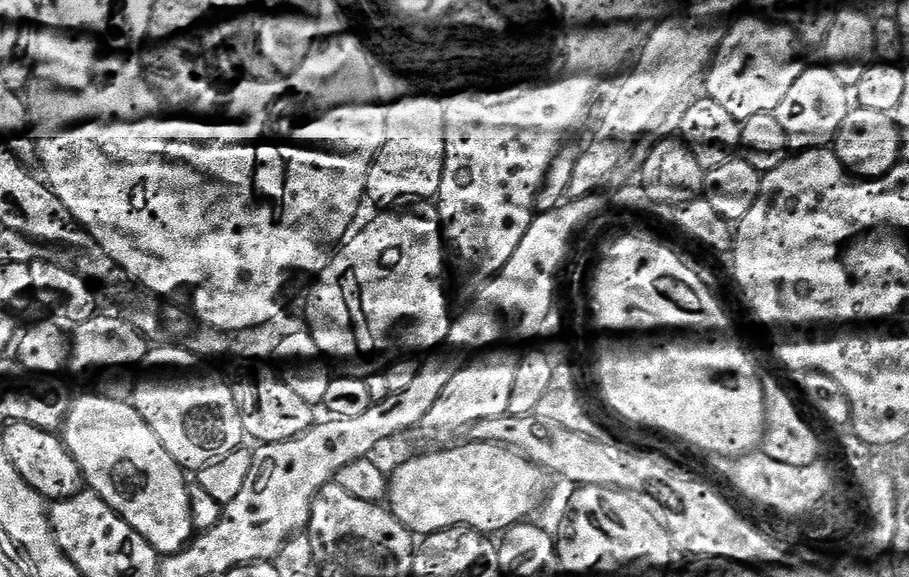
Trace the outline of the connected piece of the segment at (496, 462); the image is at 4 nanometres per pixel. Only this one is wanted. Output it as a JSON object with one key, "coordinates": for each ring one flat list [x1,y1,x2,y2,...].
{"coordinates":[[472,440,468,444,457,443,443,450,432,450,426,456,412,456,404,460,396,469,391,469,388,481,387,507,417,537,429,536,431,532,441,532,447,528,470,528,485,534,503,534,515,524,527,521,528,516,541,502,548,486,543,468,519,456,514,450,500,444]]}

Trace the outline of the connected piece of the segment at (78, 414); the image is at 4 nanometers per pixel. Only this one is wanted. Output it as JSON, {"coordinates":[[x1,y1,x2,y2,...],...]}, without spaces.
{"coordinates":[[106,395,79,396,72,401,72,409,62,429,62,439,68,452,78,462,80,473,84,475,85,485,96,495,101,496,122,519,129,524,155,552,164,556,173,556,188,547,194,536,192,526,192,507,190,506,189,481,184,481,185,469,158,442,158,434,146,426,146,418,138,414,131,403,112,400]]}

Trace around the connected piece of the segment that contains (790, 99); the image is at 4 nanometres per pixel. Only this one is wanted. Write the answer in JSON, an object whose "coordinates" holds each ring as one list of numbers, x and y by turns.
{"coordinates":[[805,67,804,73,790,86,786,98,782,98,782,106,778,106,774,115,778,118,778,126,786,130,788,147,793,153,799,154,810,148,825,147,835,137,836,132,846,122,850,111,850,92,831,67]]}

